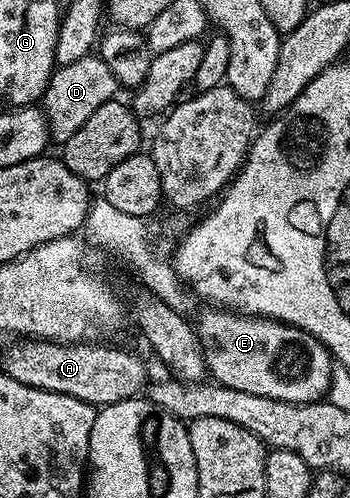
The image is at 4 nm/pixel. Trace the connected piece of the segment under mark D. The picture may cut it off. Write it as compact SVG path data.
M99 54L82 57L82 61L74 61L74 65L57 66L44 90L42 100L51 142L63 145L70 137L74 137L74 133L78 133L78 129L82 129L85 121L98 108L106 105L106 101L117 98L117 95L118 84L114 73L110 73L110 65L106 65L106 61Z

